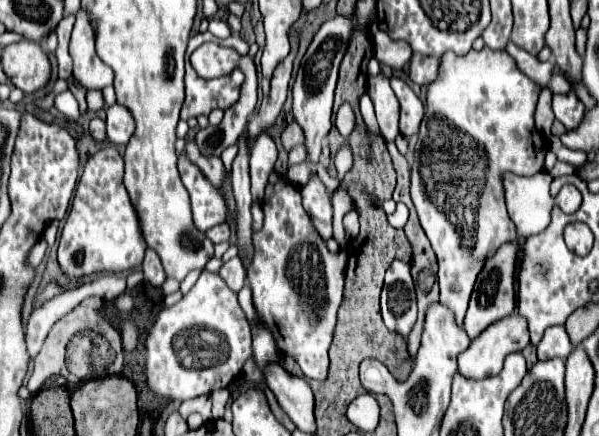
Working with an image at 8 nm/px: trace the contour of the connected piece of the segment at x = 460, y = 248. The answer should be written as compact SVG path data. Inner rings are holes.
M484 47L482 51L472 49L466 55L444 53L438 81L428 85L426 113L416 141L416 163L412 173L410 197L416 207L420 225L438 257L440 299L454 311L456 323L460 325L468 309L476 277L488 259L488 251L492 255L502 243L518 239L516 227L508 219L504 205L502 175L508 171L516 175L536 175L544 169L546 141L544 135L540 135L534 127L534 109L538 95L540 87L522 71L518 71L516 61L506 51L492 51L490 47ZM460 189L466 189L466 213L464 209L462 213L456 211L456 205L452 201ZM468 215L474 215L474 219L468 221Z

